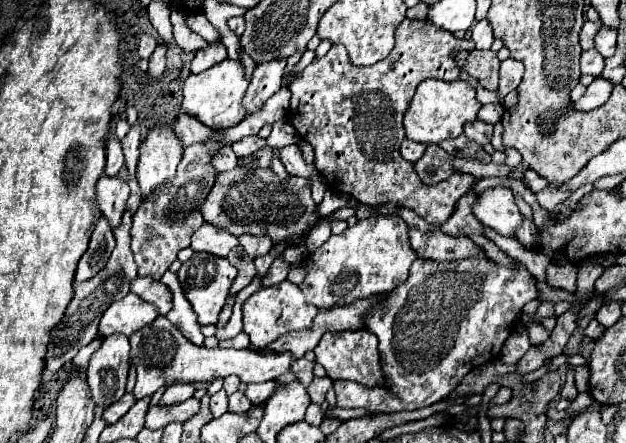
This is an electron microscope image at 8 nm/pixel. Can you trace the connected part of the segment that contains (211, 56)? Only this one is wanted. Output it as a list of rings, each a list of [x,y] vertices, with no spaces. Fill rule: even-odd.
[[[212,43],[212,45],[206,45],[204,49],[200,49],[196,53],[196,57],[192,59],[192,73],[200,73],[220,61],[224,61],[228,57],[228,51],[224,47],[224,43]]]

